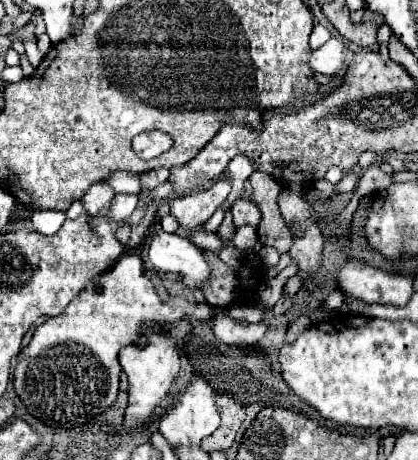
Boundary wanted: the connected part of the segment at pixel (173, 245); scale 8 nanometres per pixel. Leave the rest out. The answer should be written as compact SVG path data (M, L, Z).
M163 229L151 237L149 259L157 269L179 275L183 285L191 291L199 289L201 283L205 283L211 275L211 267L203 257L203 249L193 245L191 239L177 233L169 235Z

